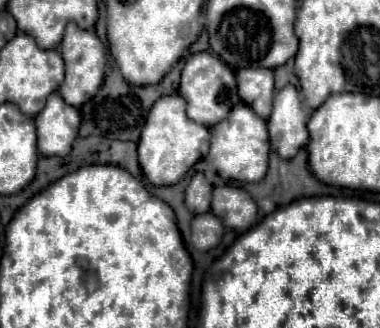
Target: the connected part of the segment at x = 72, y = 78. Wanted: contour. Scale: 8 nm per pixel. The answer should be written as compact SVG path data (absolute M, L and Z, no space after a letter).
M68 23L62 45L60 45L60 53L66 63L66 77L58 91L66 99L66 103L74 107L82 107L86 101L90 101L96 95L96 91L100 89L104 81L104 67L106 67L104 45L94 31L84 31L76 23Z

